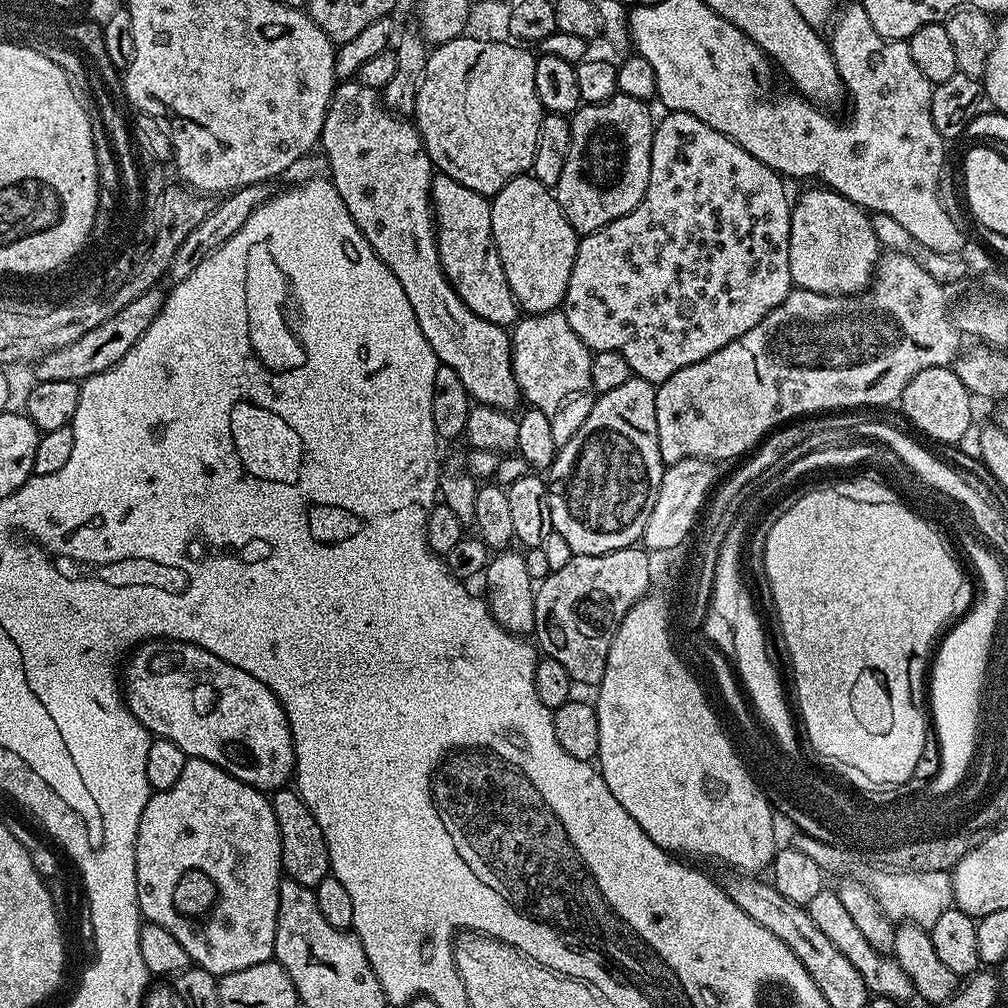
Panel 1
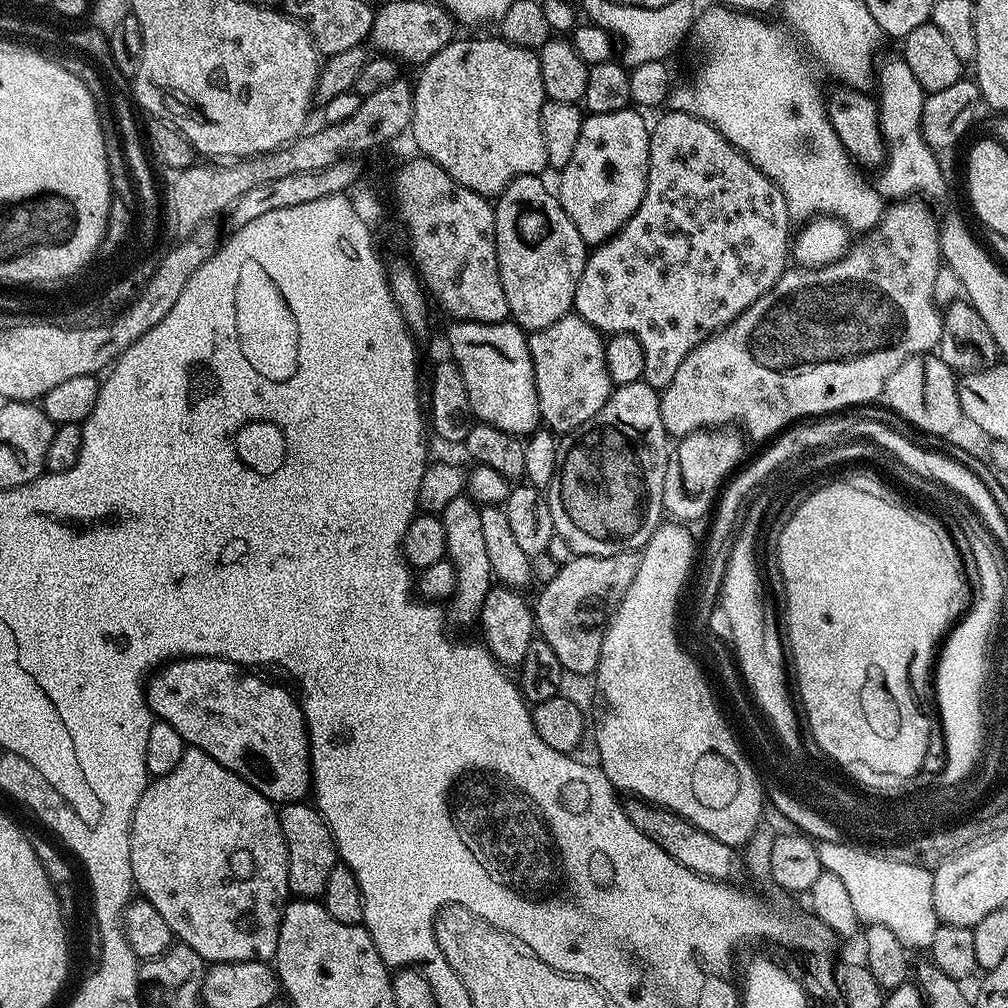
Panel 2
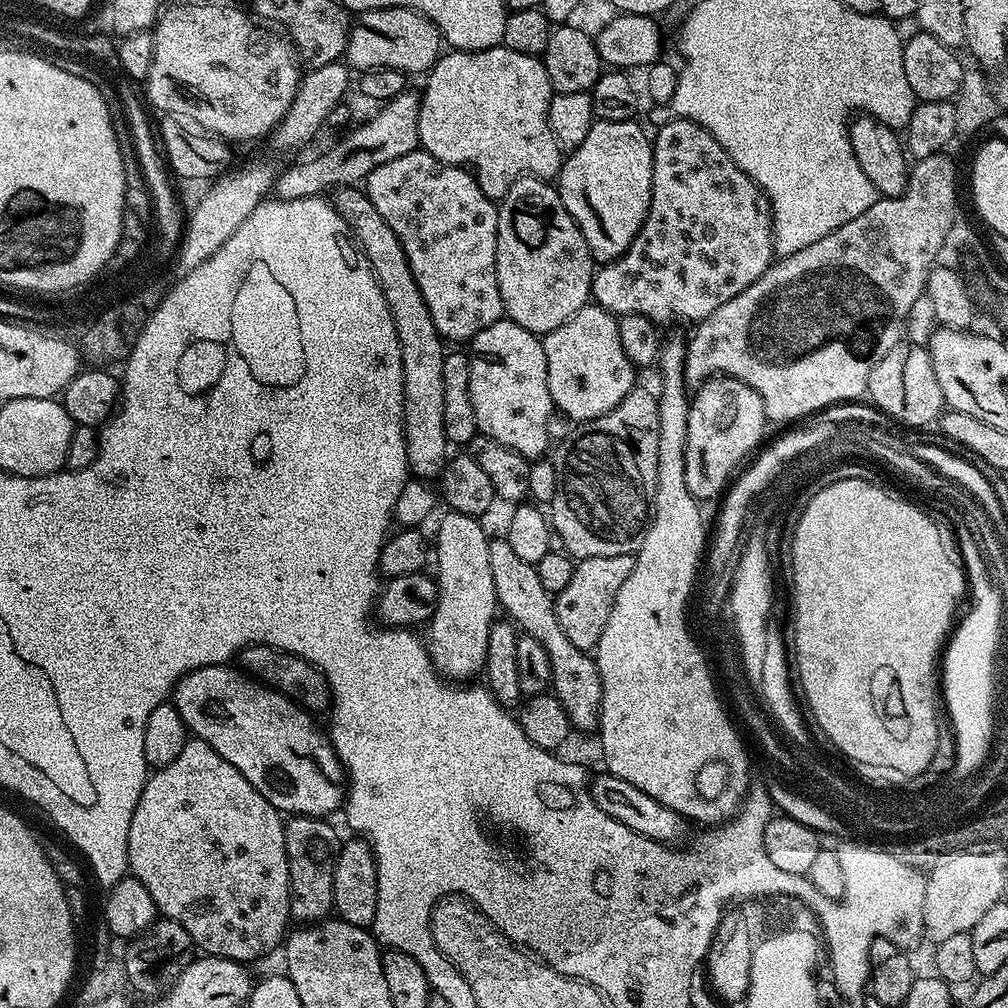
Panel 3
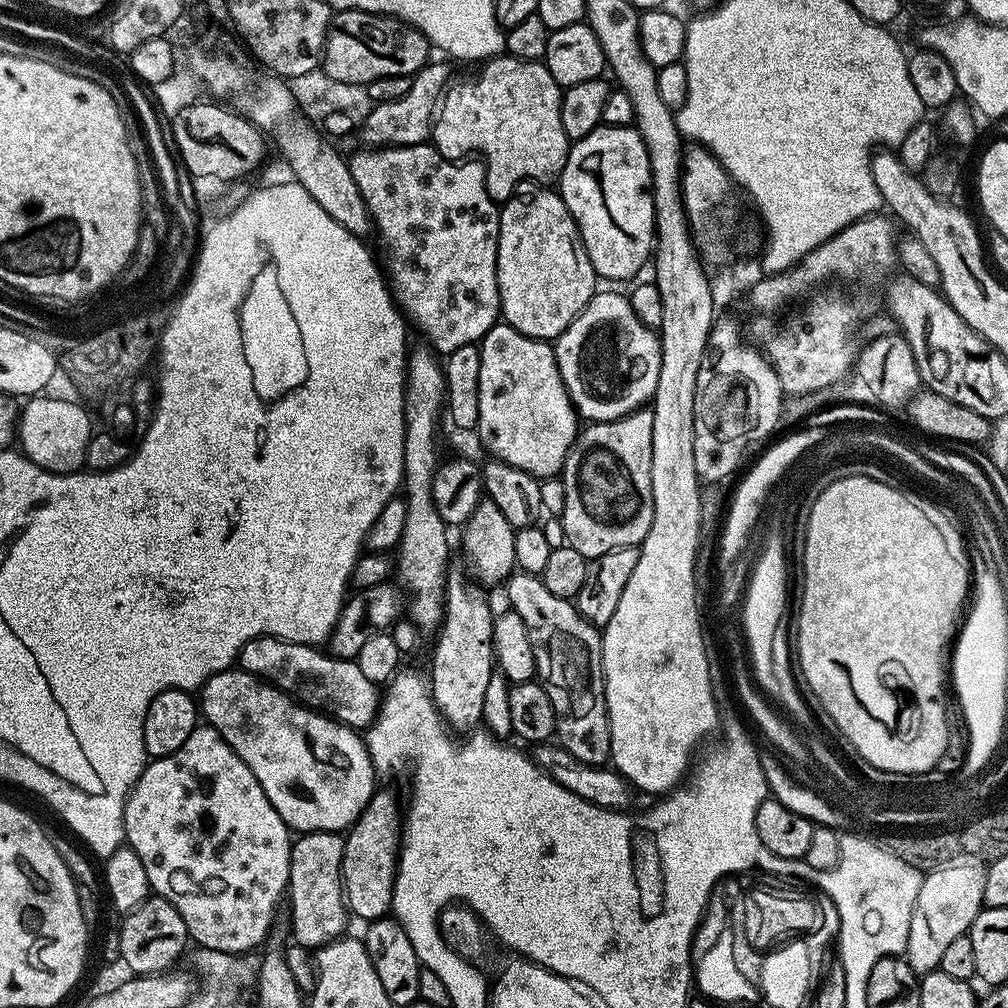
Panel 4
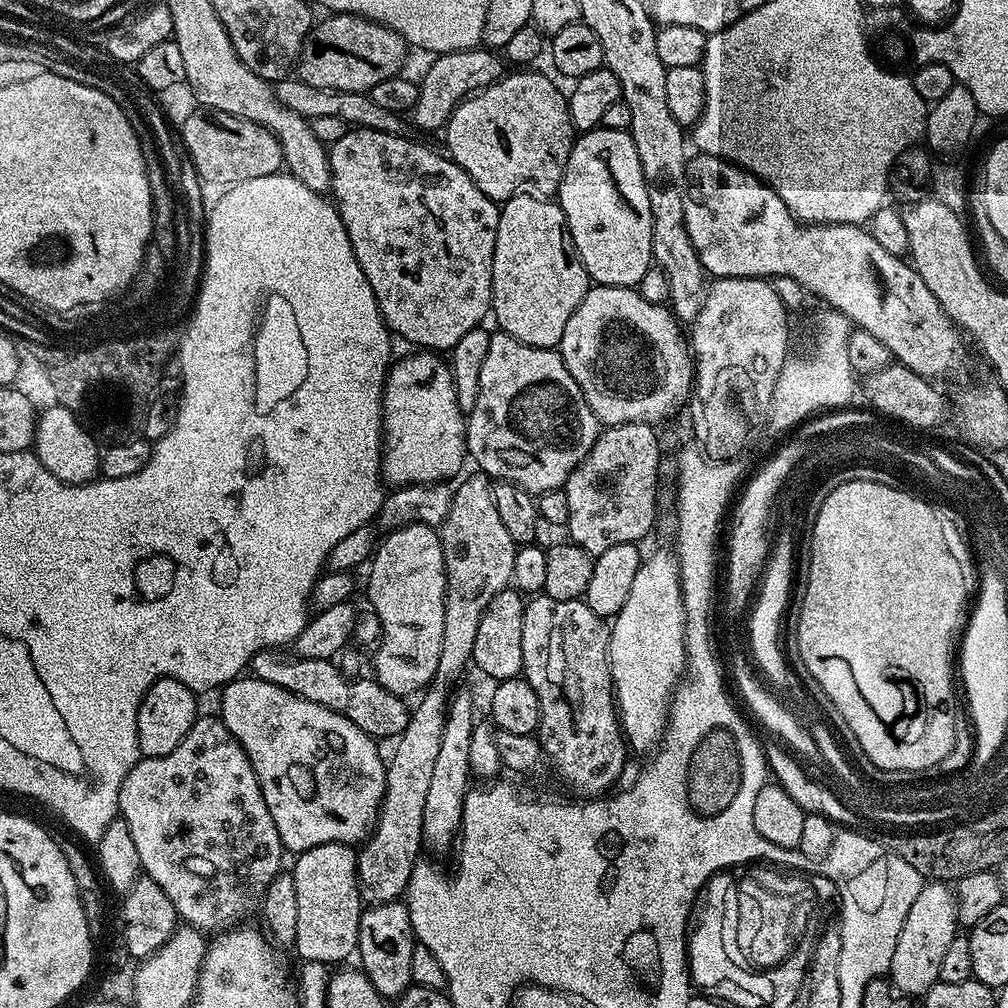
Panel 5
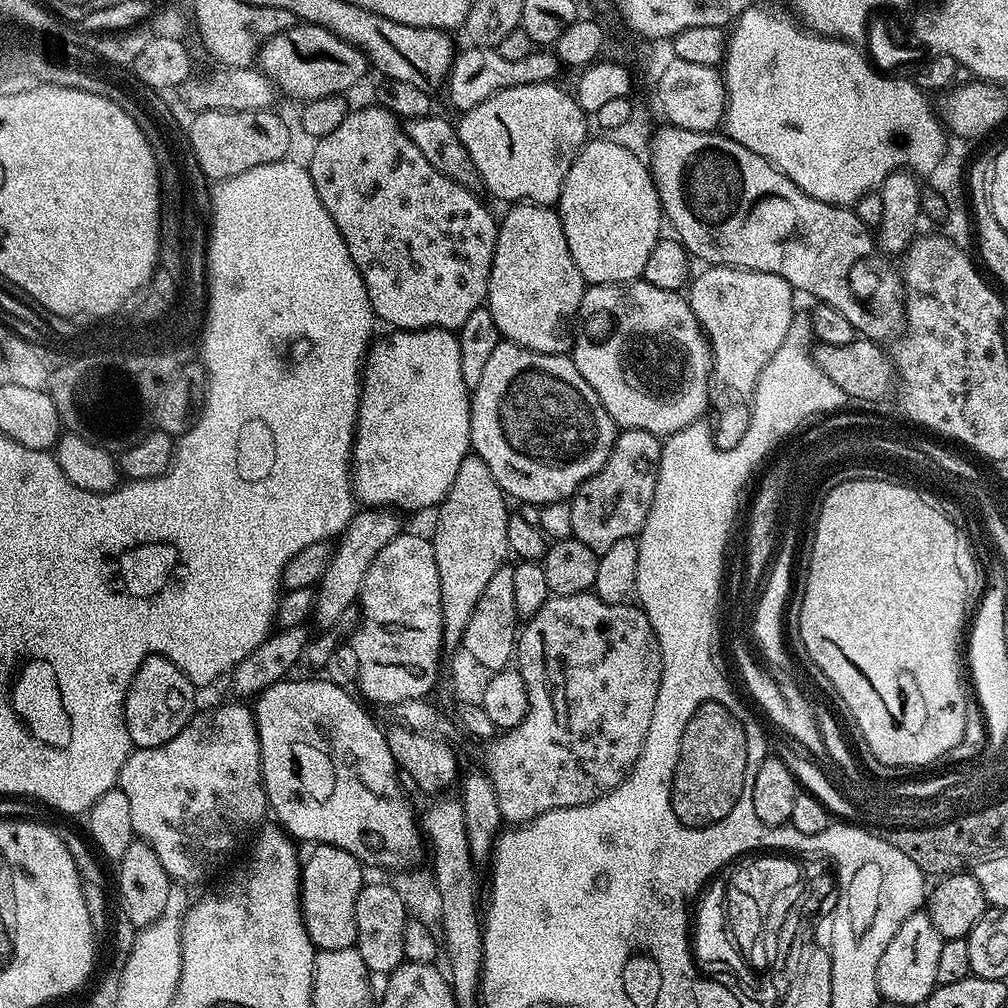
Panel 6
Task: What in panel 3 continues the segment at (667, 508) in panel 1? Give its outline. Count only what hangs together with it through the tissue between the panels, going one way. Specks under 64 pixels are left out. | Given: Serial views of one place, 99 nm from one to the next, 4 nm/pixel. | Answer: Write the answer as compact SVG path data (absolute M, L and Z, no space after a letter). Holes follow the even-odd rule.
M713 378L699 385L688 406L688 433L684 451L686 486L696 501L712 500L725 491L726 485L733 479L732 471L752 451L751 456L757 451L756 443L764 436L764 424L764 403L749 384L731 378Z

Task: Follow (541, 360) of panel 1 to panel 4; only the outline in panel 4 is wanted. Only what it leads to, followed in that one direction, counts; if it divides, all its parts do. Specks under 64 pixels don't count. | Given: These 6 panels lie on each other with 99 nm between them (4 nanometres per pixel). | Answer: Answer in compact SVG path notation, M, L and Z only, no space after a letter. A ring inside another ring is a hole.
M597 291L590 302L566 326L562 335L554 341L558 370L562 382L568 391L577 413L585 416L585 421L617 420L628 416L638 408L643 408L651 401L658 386L658 370L660 369L660 338L653 329L648 328L634 314L632 301L620 292Z

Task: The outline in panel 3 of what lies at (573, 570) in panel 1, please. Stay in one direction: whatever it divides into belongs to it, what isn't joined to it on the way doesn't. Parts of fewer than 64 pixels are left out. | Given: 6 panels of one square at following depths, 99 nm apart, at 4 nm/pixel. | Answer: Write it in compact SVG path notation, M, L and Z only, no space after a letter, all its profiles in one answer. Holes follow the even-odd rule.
M614 554L602 558L586 558L577 563L574 578L566 585L566 590L555 593L556 617L570 642L591 653L596 643L602 638L602 630L606 630L606 622L610 618L610 610L618 598L618 590L622 590L622 582L630 578L634 570L635 555Z

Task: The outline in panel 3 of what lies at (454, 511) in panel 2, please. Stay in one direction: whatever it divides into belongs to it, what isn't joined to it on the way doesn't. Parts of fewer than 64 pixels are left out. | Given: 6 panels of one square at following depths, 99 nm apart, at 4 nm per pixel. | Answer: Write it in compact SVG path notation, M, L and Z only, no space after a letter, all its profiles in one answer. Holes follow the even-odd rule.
M445 511L440 525L436 528L436 540L434 536L434 568L440 571L438 583L438 606L434 610L432 619L427 625L428 636L426 647L432 656L432 665L436 667L441 677L452 682L468 682L475 672L483 673L486 662L487 639L490 636L493 621L498 616L496 603L496 591L494 590L494 573L490 570L490 539L489 533L484 533L484 528L475 516L467 516L461 512Z

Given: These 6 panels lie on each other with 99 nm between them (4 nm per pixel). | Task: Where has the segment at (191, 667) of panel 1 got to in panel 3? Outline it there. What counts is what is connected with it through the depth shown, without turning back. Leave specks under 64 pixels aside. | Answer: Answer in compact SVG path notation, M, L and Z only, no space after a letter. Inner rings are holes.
M215 664L214 666L206 666L194 670L190 674L186 674L176 683L174 691L171 693L171 703L176 705L178 714L182 718L182 722L188 727L189 733L195 739L206 742L218 754L222 754L222 758L226 758L226 762L230 762L230 766L234 766L246 778L246 782L250 782L250 786L254 786L262 794L262 798L266 798L275 806L277 812L281 814L291 814L294 816L319 816L321 818L331 817L331 812L341 807L346 799L346 773L344 767L340 765L340 759L336 757L336 751L332 748L332 742L327 735L319 728L313 718L300 704L295 700L289 699L276 689L268 687L268 685L257 682L255 679L249 678L243 671L235 672L232 666L228 664Z

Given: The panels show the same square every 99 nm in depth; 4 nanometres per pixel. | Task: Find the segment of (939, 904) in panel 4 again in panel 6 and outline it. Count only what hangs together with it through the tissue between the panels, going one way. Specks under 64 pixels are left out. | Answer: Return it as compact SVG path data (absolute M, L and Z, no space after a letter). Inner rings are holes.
M927 911L910 914L910 918L906 918L906 922L898 926L898 934L890 938L890 946L882 950L882 958L876 971L876 988L881 997L887 1002L902 1003L905 1006L923 1005L938 986L938 957L944 942L944 937L938 934Z

